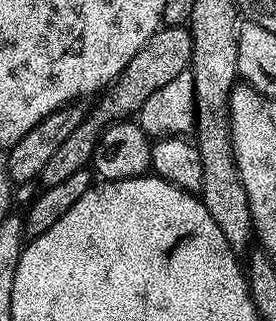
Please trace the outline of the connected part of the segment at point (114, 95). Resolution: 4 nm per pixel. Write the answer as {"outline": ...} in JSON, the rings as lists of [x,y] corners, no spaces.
{"outline":[[[164,25],[156,29],[142,47],[138,47],[138,55],[126,63],[126,67],[120,72],[119,77],[103,90],[100,102],[85,116],[82,123],[78,123],[78,128],[50,155],[46,167],[42,167],[38,181],[44,189],[54,187],[79,169],[88,169],[96,144],[101,133],[113,125],[116,121],[127,121],[135,118],[139,114],[142,103],[158,91],[158,87],[166,87],[170,79],[176,79],[178,75],[184,73],[192,63],[192,30],[183,25]]]}

